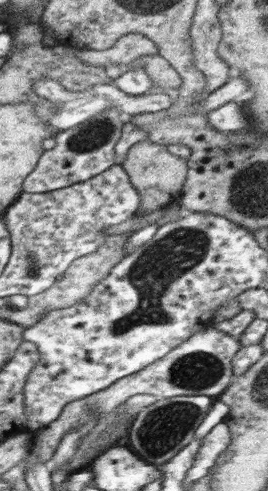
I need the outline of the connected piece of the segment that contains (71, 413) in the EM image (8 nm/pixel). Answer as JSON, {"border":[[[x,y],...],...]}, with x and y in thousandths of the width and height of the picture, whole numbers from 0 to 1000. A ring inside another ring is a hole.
{"border":[[[799,666],[761,670],[754,678],[716,682],[694,699],[679,699],[672,707],[657,707],[649,715],[634,715],[619,727],[604,727],[597,735],[582,735],[575,743],[410,784],[410,792],[396,792],[388,800],[351,800],[351,809],[321,809],[313,817],[276,817],[269,825],[246,829],[239,845],[201,857],[194,866],[179,866],[172,874],[127,878],[127,894],[112,906],[112,923],[119,914],[142,914],[142,923],[157,931],[172,931],[187,943],[201,935],[201,923],[216,923],[216,910],[231,906],[231,894],[246,890],[246,882],[261,882],[291,862],[321,857],[321,837],[351,833],[351,837],[381,837],[388,845],[410,841],[418,833],[433,833],[440,825],[455,825],[470,813],[485,813],[493,804],[567,804],[567,809],[597,809],[597,813],[634,813],[634,809],[784,809],[784,813],[821,813],[843,792],[858,792],[866,780],[866,727],[896,715],[896,695],[873,690],[866,682],[843,682],[828,674],[806,674]]]}

